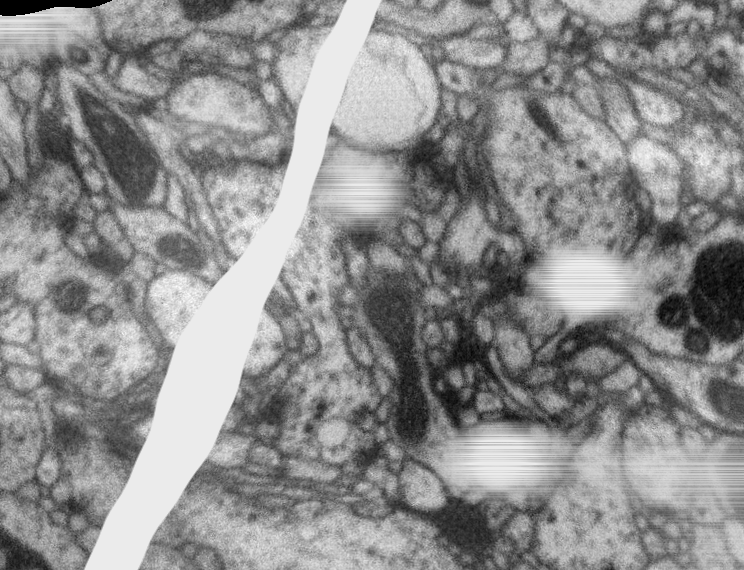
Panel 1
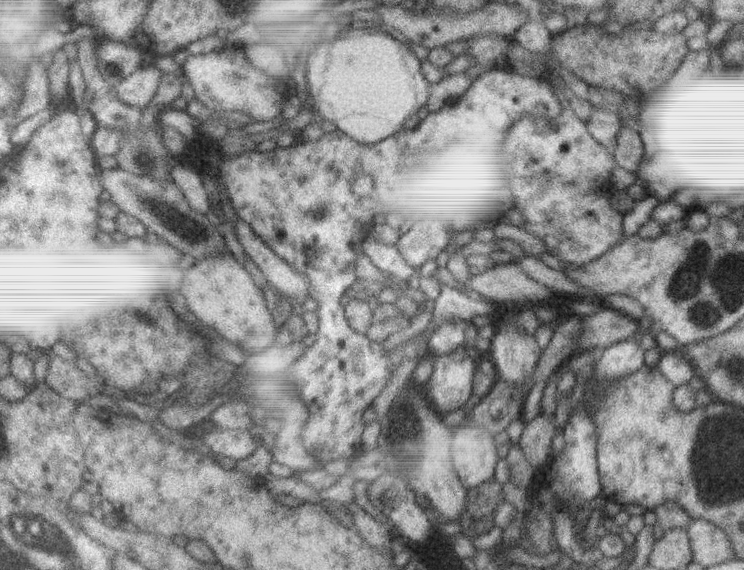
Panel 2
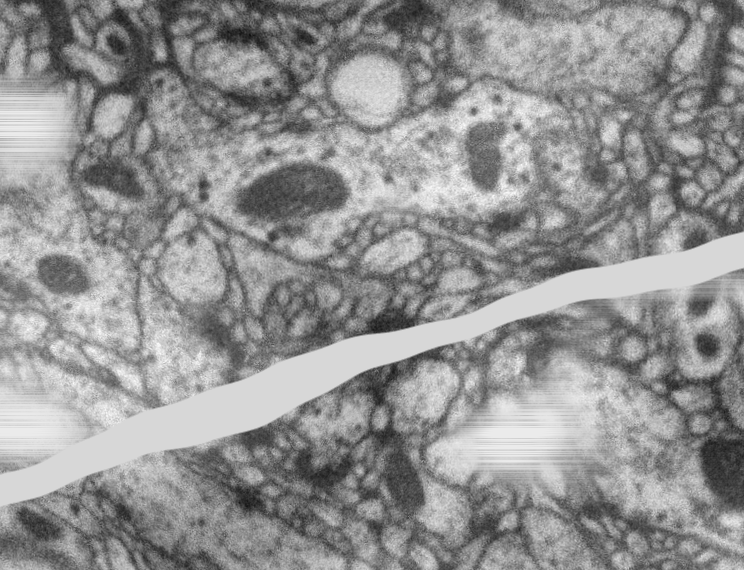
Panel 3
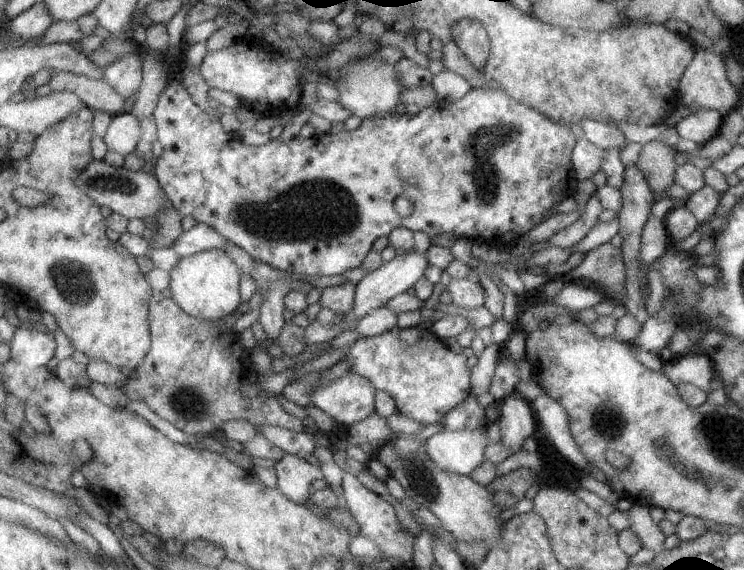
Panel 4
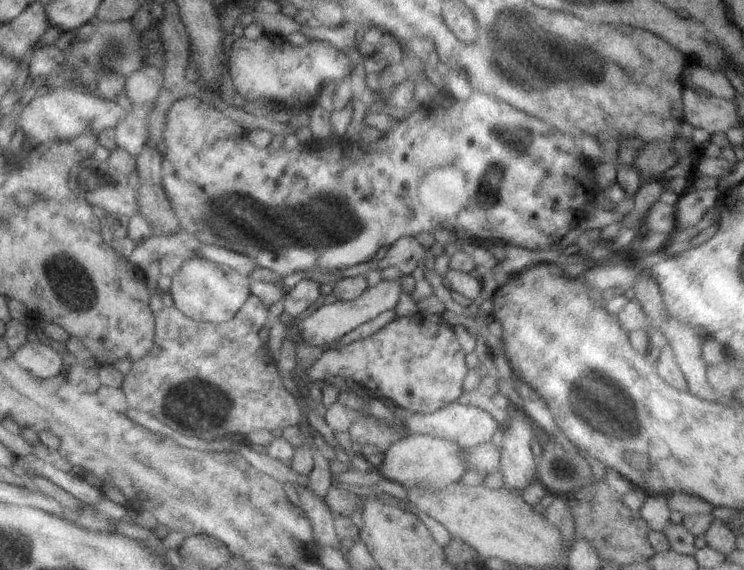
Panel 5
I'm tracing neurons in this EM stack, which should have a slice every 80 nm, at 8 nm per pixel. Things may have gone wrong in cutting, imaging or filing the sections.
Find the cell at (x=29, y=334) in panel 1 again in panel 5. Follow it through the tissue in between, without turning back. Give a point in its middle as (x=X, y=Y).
(x=38, y=358)

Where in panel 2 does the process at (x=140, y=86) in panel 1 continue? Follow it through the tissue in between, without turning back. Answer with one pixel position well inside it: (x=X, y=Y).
(x=136, y=91)

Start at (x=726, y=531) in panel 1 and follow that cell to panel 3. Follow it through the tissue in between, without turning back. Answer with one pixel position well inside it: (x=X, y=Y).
(x=728, y=568)

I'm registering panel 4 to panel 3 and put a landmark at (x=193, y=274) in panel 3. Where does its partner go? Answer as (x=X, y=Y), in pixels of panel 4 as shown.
(x=207, y=288)

